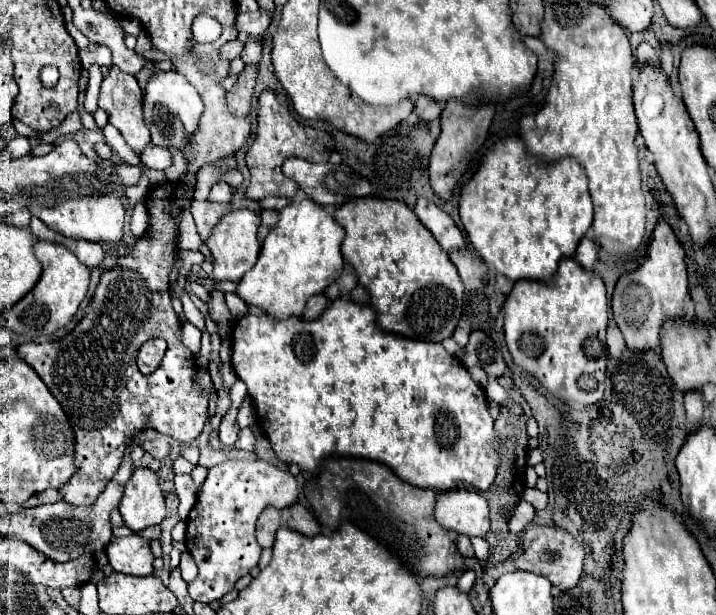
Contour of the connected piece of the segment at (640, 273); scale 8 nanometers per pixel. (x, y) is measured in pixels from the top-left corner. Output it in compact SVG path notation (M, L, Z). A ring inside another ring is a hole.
M660 222L654 228L648 256L642 266L630 274L624 274L612 296L614 320L624 334L626 346L630 350L646 352L654 350L660 354L660 330L666 320L676 320L684 316L684 300L688 296L688 274L684 264L684 250L676 240L672 228Z

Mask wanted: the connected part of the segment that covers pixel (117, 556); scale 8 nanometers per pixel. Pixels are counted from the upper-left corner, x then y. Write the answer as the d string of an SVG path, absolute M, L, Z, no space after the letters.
M140 534L112 538L110 544L106 546L106 556L116 572L132 576L146 576L154 572L150 540Z

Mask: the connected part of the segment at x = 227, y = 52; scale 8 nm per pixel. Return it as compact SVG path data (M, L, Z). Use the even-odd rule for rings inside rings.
M234 40L234 42L228 42L228 44L226 44L224 48L222 48L222 58L228 58L228 60L232 60L232 58L240 56L242 48L244 48L244 44L242 44L240 40Z

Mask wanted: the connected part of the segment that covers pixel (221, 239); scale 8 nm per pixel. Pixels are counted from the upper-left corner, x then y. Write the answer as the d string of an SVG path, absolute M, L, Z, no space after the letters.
M230 210L222 216L222 220L216 224L212 234L206 240L208 250L214 256L214 280L230 280L230 282L240 282L242 276L256 264L260 244L256 238L260 226L260 216L256 216L250 210Z

